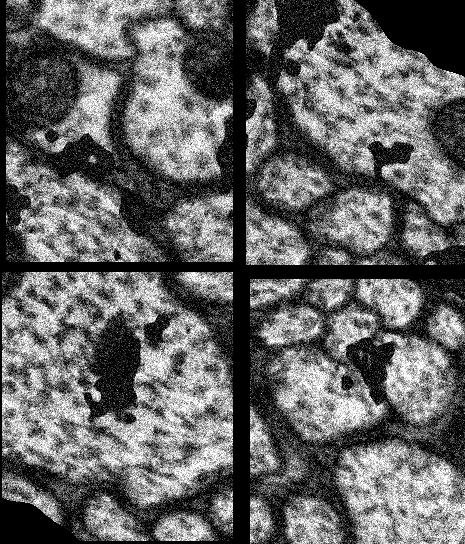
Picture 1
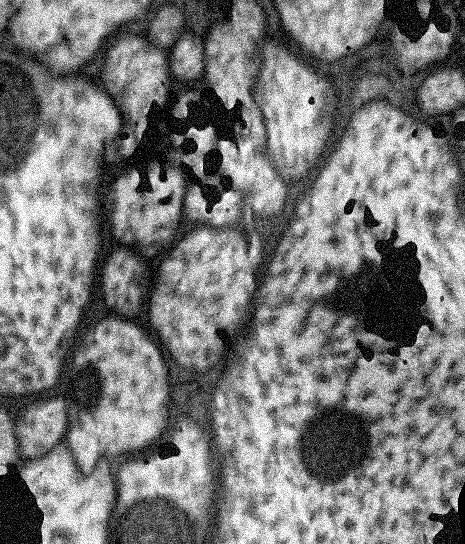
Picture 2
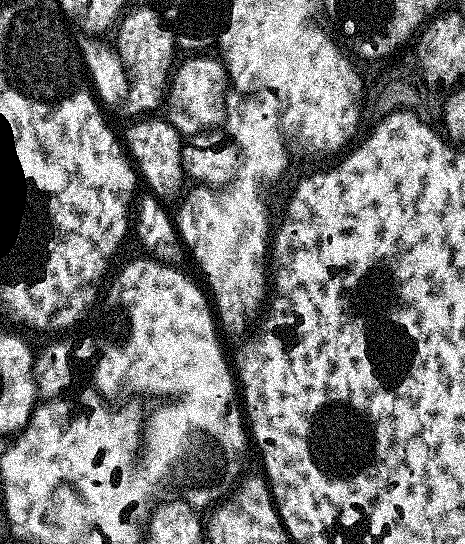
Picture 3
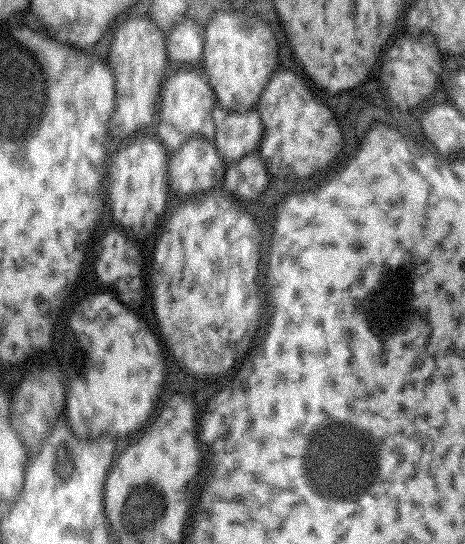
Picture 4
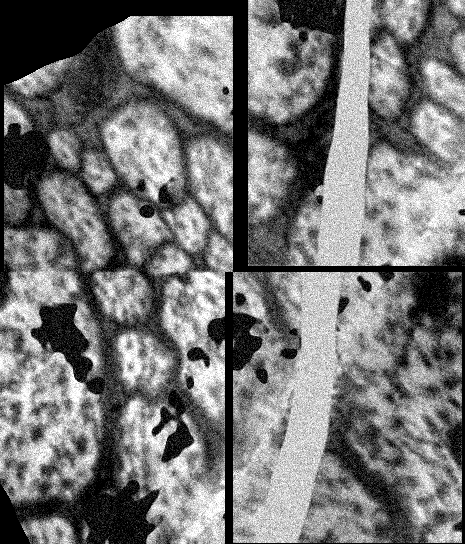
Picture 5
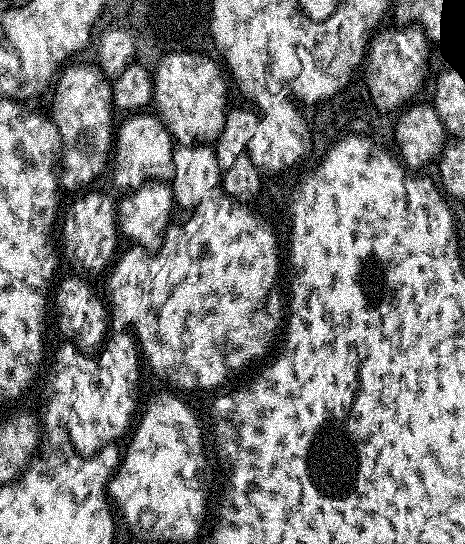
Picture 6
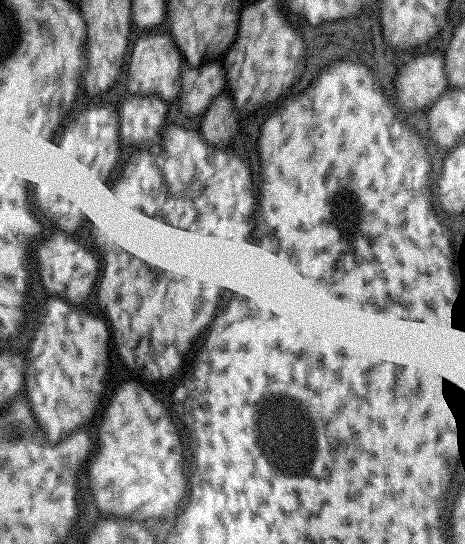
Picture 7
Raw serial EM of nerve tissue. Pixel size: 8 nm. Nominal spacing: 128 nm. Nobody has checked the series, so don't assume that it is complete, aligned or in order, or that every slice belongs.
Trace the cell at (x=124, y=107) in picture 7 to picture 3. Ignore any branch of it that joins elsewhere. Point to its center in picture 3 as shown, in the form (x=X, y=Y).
(x=208, y=158)

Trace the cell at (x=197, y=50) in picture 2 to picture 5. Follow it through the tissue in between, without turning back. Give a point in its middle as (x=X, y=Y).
(x=98, y=175)

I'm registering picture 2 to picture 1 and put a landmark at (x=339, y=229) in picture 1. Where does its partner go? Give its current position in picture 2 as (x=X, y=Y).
(x=166, y=216)

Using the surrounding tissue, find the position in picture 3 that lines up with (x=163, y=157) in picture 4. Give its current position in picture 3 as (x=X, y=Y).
(x=172, y=139)

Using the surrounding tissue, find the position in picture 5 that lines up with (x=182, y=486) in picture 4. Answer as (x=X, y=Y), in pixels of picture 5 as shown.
(x=381, y=535)

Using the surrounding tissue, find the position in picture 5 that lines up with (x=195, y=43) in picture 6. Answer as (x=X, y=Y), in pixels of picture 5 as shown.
(x=116, y=97)

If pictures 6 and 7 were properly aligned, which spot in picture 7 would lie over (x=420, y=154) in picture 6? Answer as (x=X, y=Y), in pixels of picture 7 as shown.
(x=416, y=101)

